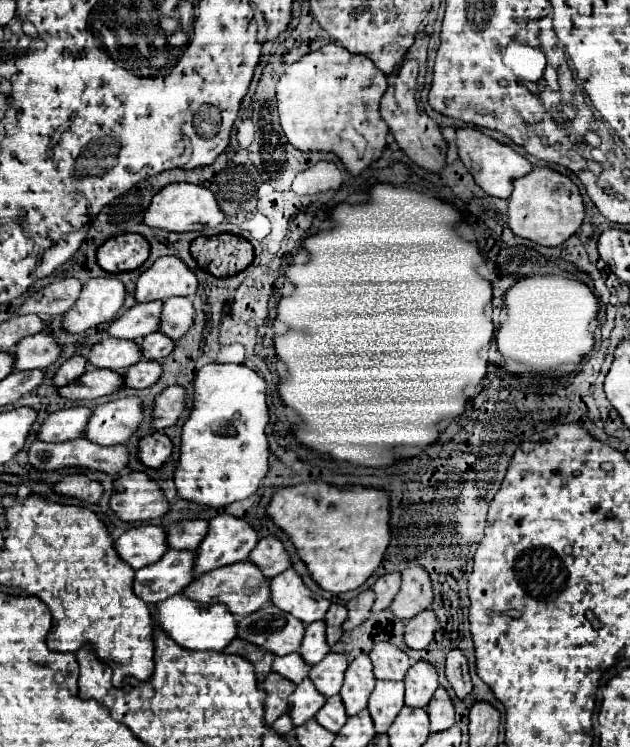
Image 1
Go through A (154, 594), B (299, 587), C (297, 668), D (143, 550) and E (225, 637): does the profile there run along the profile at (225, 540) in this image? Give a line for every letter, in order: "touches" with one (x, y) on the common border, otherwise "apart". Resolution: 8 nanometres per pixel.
A: touches (194, 563)
B: apart
C: apart
D: apart
E: apart

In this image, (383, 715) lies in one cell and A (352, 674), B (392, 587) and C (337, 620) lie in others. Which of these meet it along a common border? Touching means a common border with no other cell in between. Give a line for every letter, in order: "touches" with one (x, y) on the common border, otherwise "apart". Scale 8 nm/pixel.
A: touches (370, 694)
B: apart
C: apart

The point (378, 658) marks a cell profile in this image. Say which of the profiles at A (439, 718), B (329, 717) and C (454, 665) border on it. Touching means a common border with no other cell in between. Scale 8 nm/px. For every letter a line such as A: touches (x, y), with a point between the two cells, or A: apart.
A: apart
B: apart
C: apart

